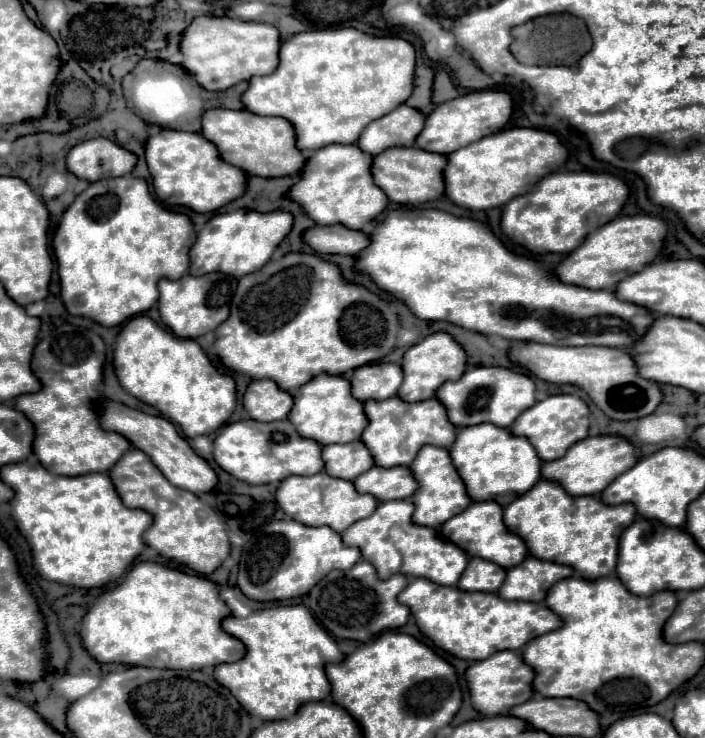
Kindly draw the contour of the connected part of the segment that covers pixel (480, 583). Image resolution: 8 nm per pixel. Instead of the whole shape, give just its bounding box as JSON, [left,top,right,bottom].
[456,558,506,592]

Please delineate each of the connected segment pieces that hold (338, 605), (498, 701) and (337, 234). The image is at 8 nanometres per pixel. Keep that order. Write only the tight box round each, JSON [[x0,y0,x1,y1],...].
[[308,560,410,642],[464,650,534,718],[302,226,368,254]]

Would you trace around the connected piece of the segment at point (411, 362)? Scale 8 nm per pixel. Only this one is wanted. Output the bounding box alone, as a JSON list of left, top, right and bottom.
[398,332,466,402]

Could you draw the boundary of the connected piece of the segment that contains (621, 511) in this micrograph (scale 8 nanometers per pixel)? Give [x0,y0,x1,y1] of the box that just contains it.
[504,480,636,580]

